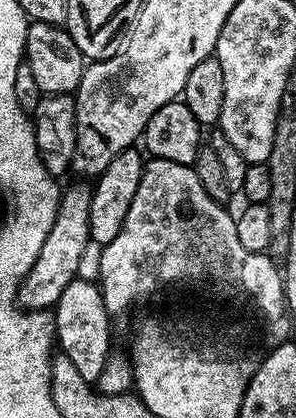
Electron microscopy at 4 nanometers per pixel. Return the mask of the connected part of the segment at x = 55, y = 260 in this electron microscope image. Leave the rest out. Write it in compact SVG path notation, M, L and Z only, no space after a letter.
M74 181L70 188L61 192L58 200L56 221L52 221L52 229L48 229L48 237L40 248L40 257L36 257L36 265L28 269L28 273L18 286L17 304L24 311L46 311L52 309L60 301L60 293L72 280L79 278L82 258L86 255L86 246L91 246L90 226L88 225L88 209L90 208L91 184L86 181Z

